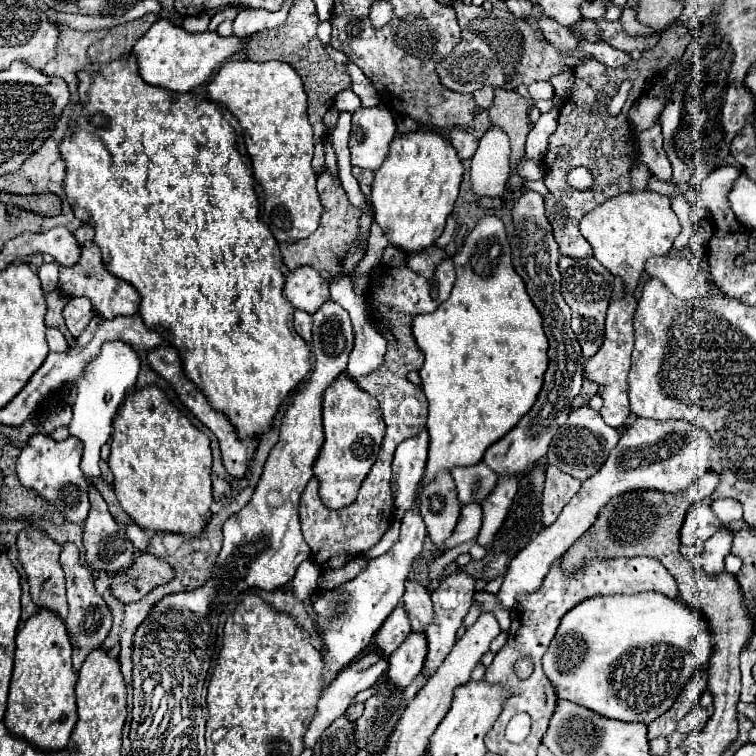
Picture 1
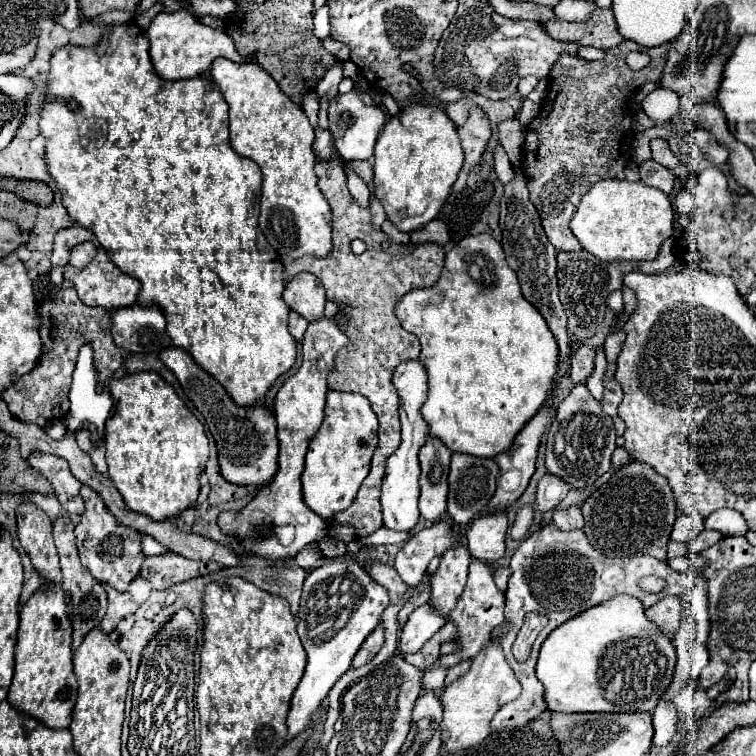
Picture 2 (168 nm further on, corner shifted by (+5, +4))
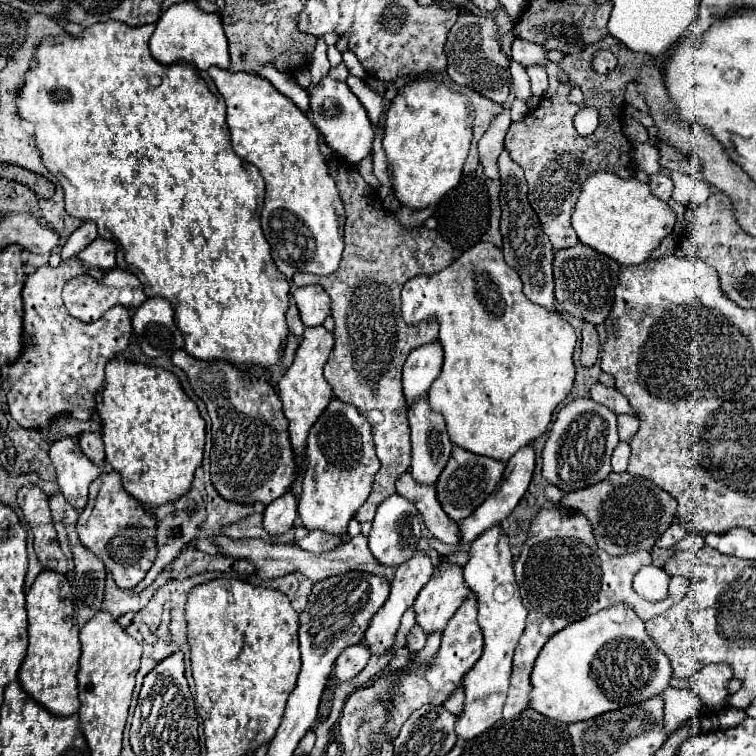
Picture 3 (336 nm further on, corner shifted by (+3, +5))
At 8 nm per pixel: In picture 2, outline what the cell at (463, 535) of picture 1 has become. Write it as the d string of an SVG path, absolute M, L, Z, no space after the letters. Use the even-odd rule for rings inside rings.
M443 518L431 528L417 532L411 540L403 544L403 548L395 556L395 570L407 582L407 586L417 586L427 572L429 562L435 556L441 556L451 546L457 546L463 534L453 528L451 518Z

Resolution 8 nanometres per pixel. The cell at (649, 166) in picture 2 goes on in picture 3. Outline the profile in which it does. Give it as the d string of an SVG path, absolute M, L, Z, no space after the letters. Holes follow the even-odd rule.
M663 173L651 175L649 187L651 187L651 191L653 191L655 197L659 197L659 199L663 199L663 201L669 201L669 199L671 199L671 191L673 191L673 181L671 181L671 177L667 177L667 175L663 175Z

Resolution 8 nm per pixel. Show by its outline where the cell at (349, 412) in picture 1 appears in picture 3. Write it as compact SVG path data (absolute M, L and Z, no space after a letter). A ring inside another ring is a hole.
M333 399L327 409L321 413L317 423L309 429L307 437L307 449L305 449L305 473L303 473L303 491L299 497L299 519L307 531L325 531L335 537L345 539L347 525L355 517L357 509L367 501L373 485L373 477L379 471L379 459L375 455L375 445L371 439L371 425L365 421L365 417L351 407L349 403L339 403L339 399Z

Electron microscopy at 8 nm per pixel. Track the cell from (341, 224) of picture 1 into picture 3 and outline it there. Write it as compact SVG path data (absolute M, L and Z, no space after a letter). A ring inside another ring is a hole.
M329 163L329 173L331 173L331 177L335 179L335 183L339 187L339 193L341 193L341 199L343 199L345 211L347 211L343 261L341 261L339 269L333 275L315 277L315 275L297 273L293 281L295 281L297 287L321 285L325 289L325 293L331 297L331 315L335 319L335 331L333 331L335 345L333 345L331 355L325 363L325 379L333 387L335 399L345 401L349 405L355 405L357 411L371 425L373 443L375 443L377 457L381 461L381 469L375 475L373 491L371 491L369 499L365 501L365 505L355 515L355 519L359 523L365 523L365 521L373 521L375 511L381 505L381 501L395 493L397 477L401 473L405 473L409 469L409 463L411 463L407 401L405 401L403 387L401 387L403 363L415 347L435 341L437 333L439 333L439 323L433 321L433 319L425 321L421 325L407 325L403 321L403 317L401 317L401 289L403 289L405 281L409 281L411 277L417 277L421 273L439 273L445 267L449 267L453 263L453 247L439 235L439 231L427 229L427 227L409 229L409 227L403 227L393 215L385 213L375 189L371 189L363 181L363 177L359 175L355 165L351 165L351 163ZM375 369L381 369L381 373L373 381L373 371Z

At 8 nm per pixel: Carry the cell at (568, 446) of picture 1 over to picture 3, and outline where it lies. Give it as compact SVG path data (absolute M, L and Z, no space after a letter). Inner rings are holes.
M575 399L557 413L549 431L541 455L543 479L565 493L595 485L611 473L611 453L617 443L617 415L591 399Z

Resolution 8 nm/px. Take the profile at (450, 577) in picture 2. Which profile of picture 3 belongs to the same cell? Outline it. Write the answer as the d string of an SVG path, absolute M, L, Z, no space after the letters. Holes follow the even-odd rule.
M405 471L399 481L395 483L395 489L401 497L411 499L417 511L423 517L425 527L433 537L437 537L445 545L459 545L459 527L455 521L443 513L439 501L435 499L435 487L431 485L421 485L417 483L409 471Z

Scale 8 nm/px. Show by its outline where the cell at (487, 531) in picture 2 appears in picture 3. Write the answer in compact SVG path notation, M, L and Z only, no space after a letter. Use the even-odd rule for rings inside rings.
M493 527L477 537L471 545L471 559L463 567L465 583L475 593L479 603L479 625L485 637L485 649L481 659L465 675L465 711L457 717L457 737L475 739L493 727L501 719L501 709L507 697L507 685L511 675L511 659L515 645L525 629L527 609L521 603L519 585L513 573L513 555L509 551L509 539L501 527Z

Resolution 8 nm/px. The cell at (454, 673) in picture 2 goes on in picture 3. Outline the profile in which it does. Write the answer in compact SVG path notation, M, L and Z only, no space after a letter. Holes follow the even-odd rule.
M459 687L453 693L451 697L449 697L448 701L445 701L443 706L452 714L458 716L463 711L464 707L464 691L463 688Z

